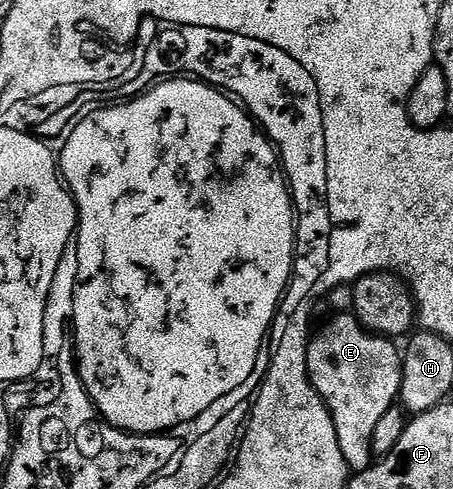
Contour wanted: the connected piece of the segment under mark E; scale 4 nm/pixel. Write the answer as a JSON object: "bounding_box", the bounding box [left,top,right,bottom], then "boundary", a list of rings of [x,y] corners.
{"bounding_box":[307,313,403,472],"boundary":[[[336,313],[328,326],[310,335],[307,344],[307,378],[313,388],[323,398],[323,405],[329,408],[333,416],[333,428],[337,428],[337,444],[341,444],[341,456],[345,456],[348,471],[358,472],[367,470],[373,464],[371,441],[373,432],[385,412],[396,405],[401,388],[403,375],[403,356],[392,339],[384,338],[381,334],[373,334],[366,330],[354,313]]]}

